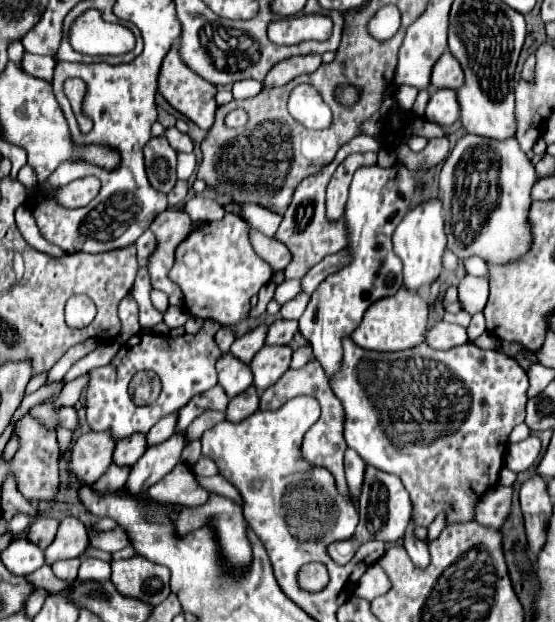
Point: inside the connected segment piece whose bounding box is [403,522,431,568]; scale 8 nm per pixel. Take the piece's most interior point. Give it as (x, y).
(417, 549)

